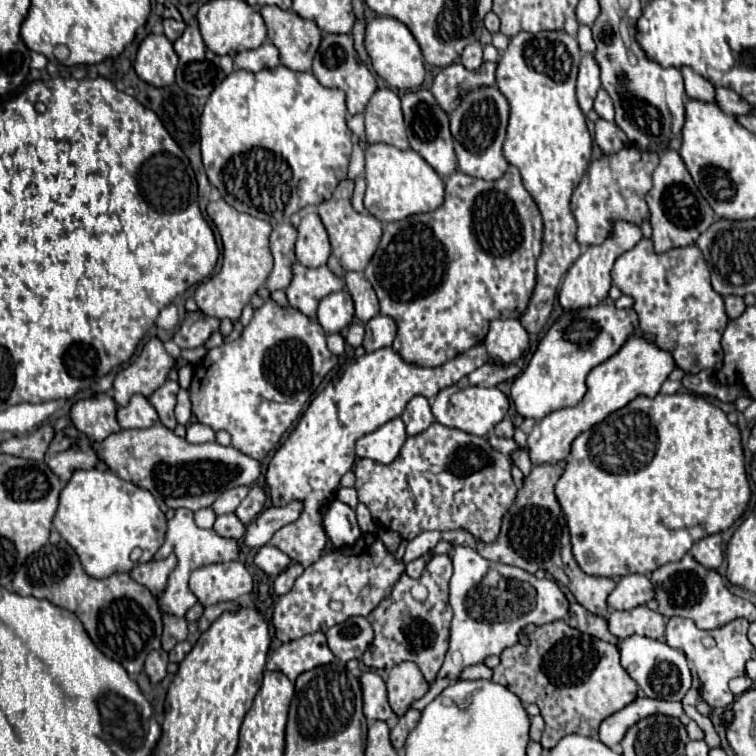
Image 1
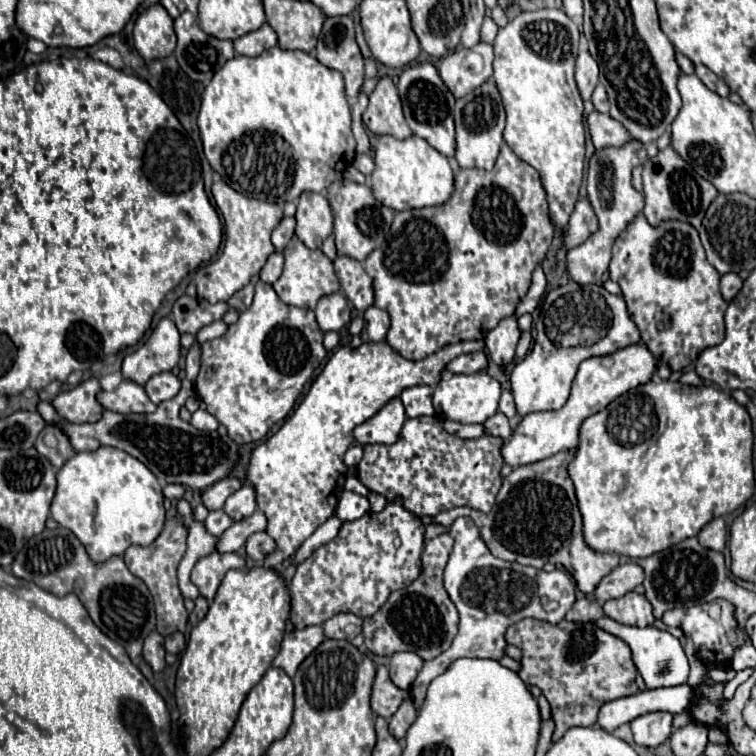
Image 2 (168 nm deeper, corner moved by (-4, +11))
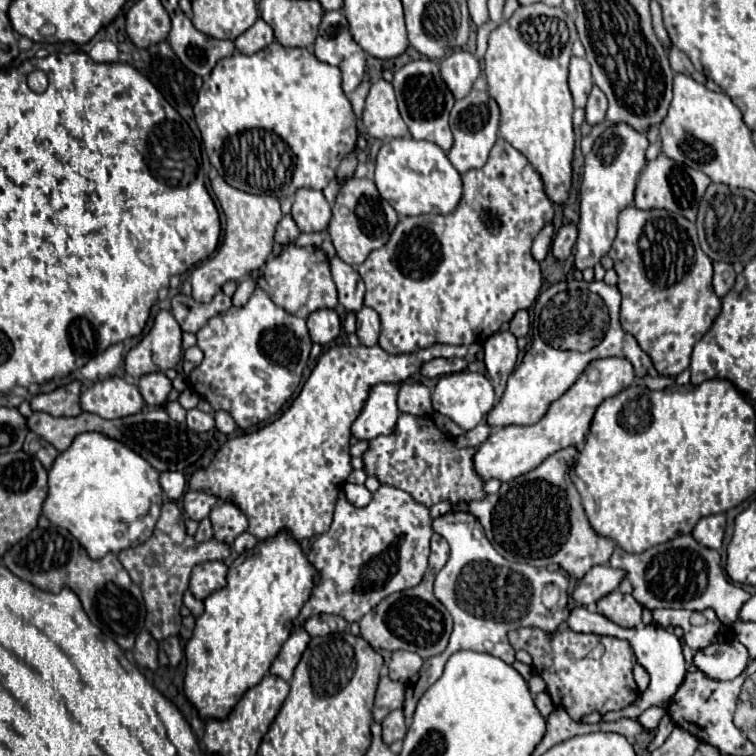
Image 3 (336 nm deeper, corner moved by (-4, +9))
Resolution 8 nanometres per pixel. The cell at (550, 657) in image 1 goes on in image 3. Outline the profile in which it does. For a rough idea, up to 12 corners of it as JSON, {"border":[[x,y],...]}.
{"border":[[508,634],[576,722],[638,698],[626,640]]}

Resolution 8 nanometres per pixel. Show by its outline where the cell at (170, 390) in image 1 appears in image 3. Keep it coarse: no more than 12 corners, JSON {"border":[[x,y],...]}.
{"border":[[164,372],[144,374],[140,390],[146,404],[162,406],[172,382]]}

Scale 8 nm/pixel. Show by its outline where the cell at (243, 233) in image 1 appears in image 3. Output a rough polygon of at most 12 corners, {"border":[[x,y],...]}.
{"border":[[212,190],[226,214],[222,246],[192,274],[192,298],[264,266],[282,218],[274,196]]}

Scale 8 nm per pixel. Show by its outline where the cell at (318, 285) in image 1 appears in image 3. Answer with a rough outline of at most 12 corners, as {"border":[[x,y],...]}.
{"border":[[286,244],[252,278],[288,314],[334,310],[328,258]]}

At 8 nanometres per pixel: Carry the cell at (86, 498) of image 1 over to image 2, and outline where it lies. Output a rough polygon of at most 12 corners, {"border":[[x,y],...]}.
{"border":[[78,452],[50,516],[94,562],[150,546],[164,494],[130,454]]}

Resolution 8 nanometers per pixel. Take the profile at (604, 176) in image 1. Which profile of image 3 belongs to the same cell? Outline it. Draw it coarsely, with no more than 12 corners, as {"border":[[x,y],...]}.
{"border":[[564,224],[556,232],[550,250],[558,262],[570,256],[576,224]]}

